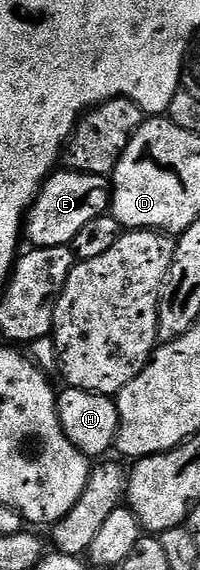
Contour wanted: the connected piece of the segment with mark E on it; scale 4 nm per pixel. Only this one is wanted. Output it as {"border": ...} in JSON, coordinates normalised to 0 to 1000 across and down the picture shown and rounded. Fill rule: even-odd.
{"border":[[[410,300],[330,302],[260,304],[175,358],[135,370],[125,416],[180,437],[350,430],[425,391],[520,379],[555,365],[555,321],[535,311]]]}

